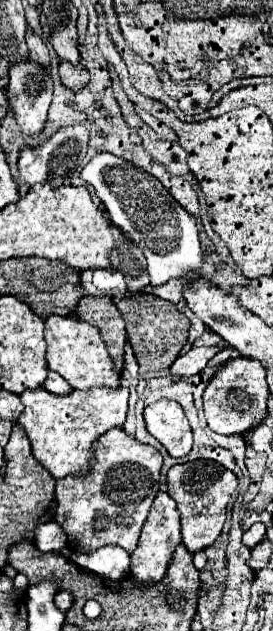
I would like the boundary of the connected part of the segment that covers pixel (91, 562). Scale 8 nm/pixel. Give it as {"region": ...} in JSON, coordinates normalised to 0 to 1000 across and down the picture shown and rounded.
{"region":[[[396,862],[330,878],[264,875],[264,887],[286,897],[300,897],[344,910],[366,910],[381,916],[403,916],[403,919],[440,919],[440,916],[469,913],[469,906],[476,906],[476,881],[440,865]]]}

